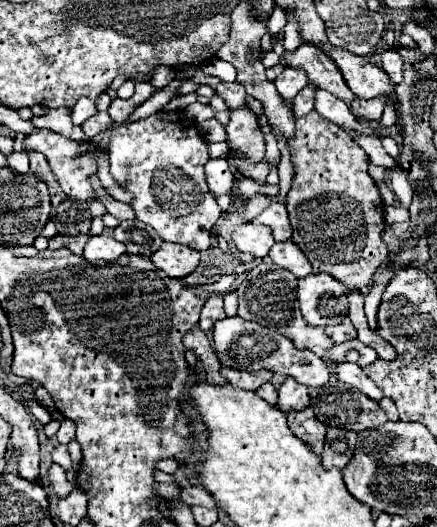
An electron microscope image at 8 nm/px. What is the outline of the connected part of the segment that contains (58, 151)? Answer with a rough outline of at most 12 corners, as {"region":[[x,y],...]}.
{"region":[[35,128],[23,150],[45,154],[63,192],[99,200],[99,148]]}

